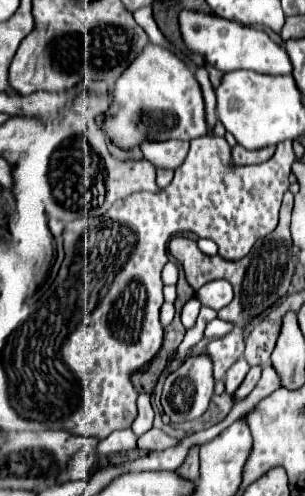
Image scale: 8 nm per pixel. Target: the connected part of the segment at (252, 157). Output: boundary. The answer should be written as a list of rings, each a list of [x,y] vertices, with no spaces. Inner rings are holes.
[[[239,144],[231,148],[231,162],[233,166],[247,166],[247,164],[261,164],[267,162],[275,154],[275,148],[261,148],[261,150],[247,150]]]

